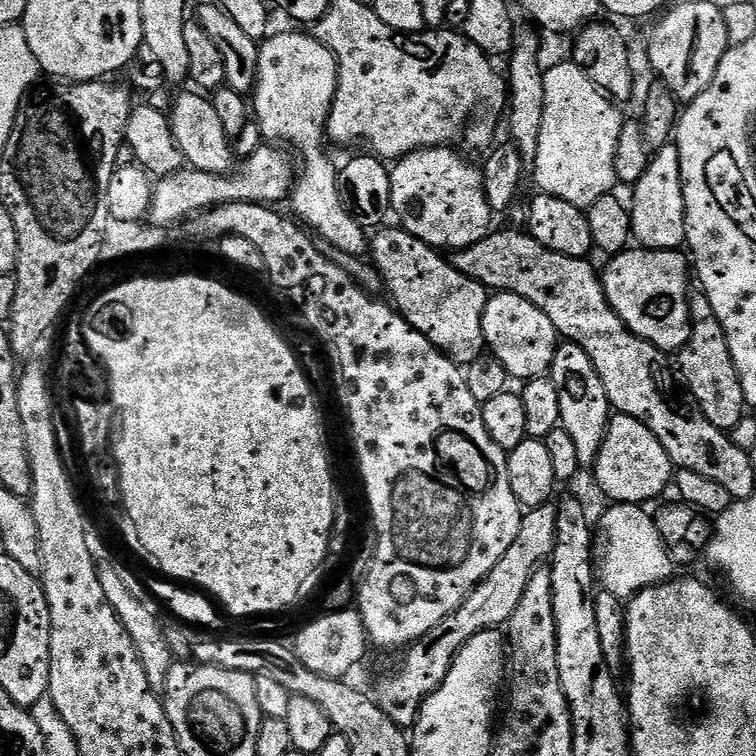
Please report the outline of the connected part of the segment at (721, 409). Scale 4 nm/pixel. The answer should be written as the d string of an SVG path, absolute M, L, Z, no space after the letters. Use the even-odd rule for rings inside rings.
M696 294L691 297L692 301L692 333L686 342L686 346L681 348L678 353L680 359L680 368L678 364L678 372L688 385L687 391L694 394L694 398L699 402L702 414L706 414L706 418L710 418L710 422L714 422L714 426L731 430L734 426L738 426L738 422L746 414L746 405L744 403L744 395L742 394L742 382L738 370L734 366L734 358L730 358L730 346L728 345L728 335L722 330L722 326L718 322L718 318L714 314L714 310L710 306L710 302L702 294Z

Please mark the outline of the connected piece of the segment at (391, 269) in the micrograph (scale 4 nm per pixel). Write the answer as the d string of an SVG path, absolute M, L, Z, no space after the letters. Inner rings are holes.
M381 227L375 233L377 236L371 237L370 260L380 271L383 287L392 291L390 300L400 315L456 364L467 366L474 358L485 355L482 318L488 305L489 289L459 272L451 259L444 257L443 260L437 249L405 232L403 227L388 227Z

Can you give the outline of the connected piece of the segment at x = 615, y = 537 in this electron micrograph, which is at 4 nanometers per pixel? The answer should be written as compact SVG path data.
M613 503L612 508L604 512L604 557L598 560L598 580L603 591L614 594L619 600L625 602L632 599L636 593L652 588L655 584L662 584L674 576L674 565L671 554L659 536L655 519L644 513L645 509L639 504Z

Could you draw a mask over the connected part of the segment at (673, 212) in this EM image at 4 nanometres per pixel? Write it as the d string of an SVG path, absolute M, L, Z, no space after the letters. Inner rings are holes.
M669 142L655 149L646 166L646 174L631 189L632 238L639 247L653 252L670 252L679 249L687 241L684 217L684 187L680 155L675 143Z

